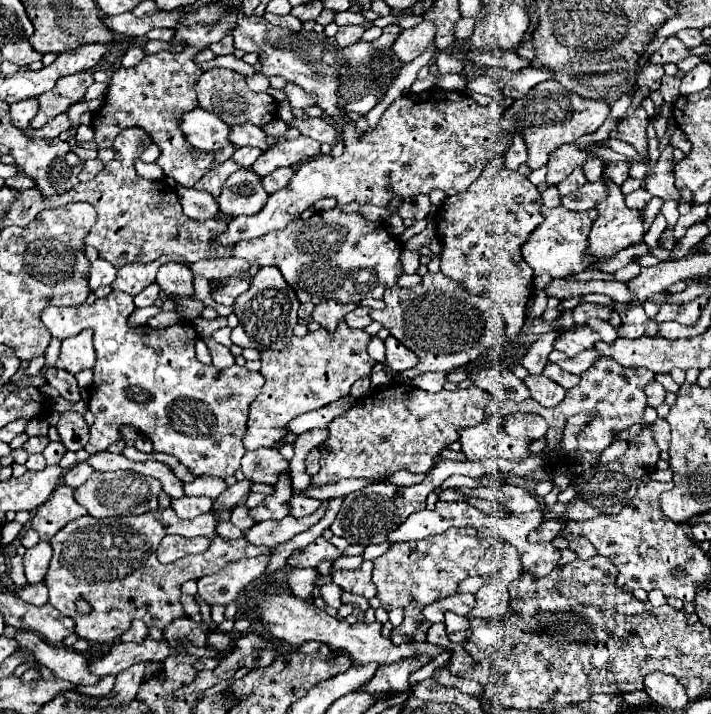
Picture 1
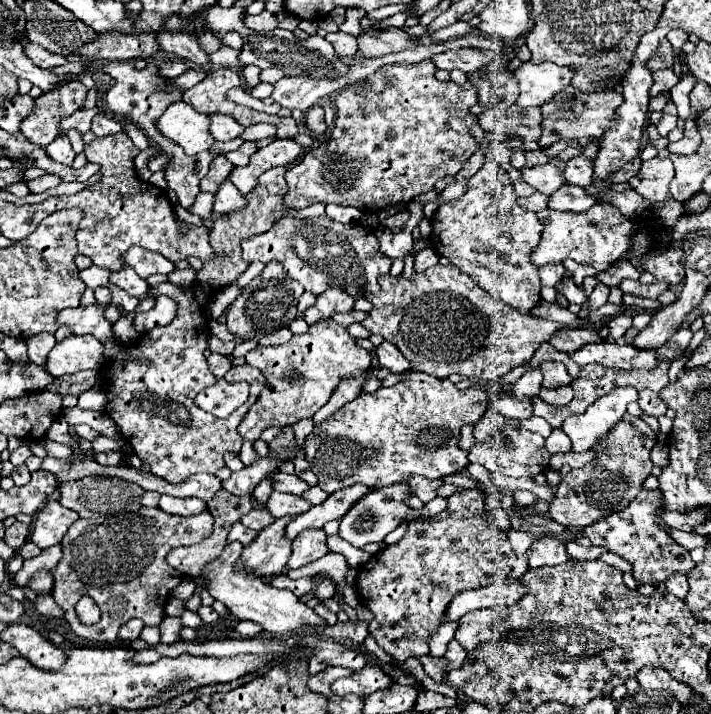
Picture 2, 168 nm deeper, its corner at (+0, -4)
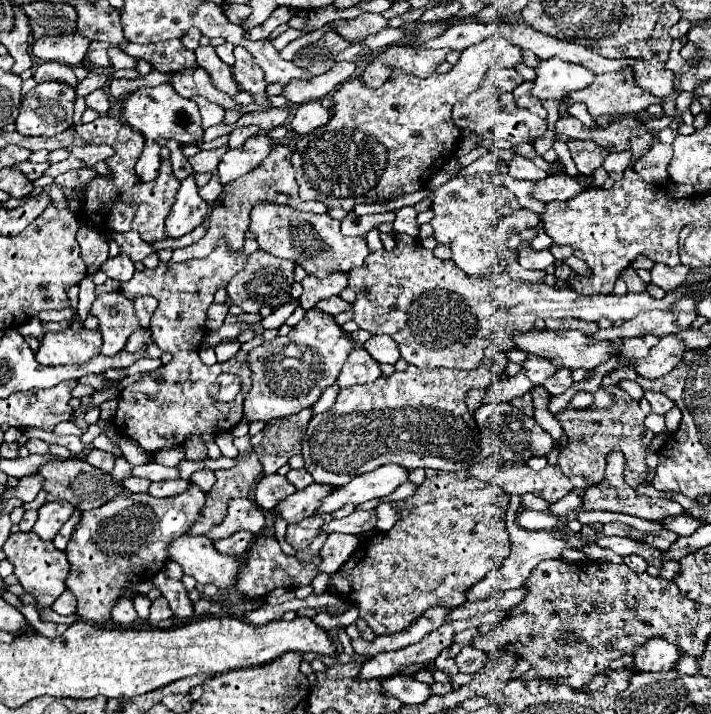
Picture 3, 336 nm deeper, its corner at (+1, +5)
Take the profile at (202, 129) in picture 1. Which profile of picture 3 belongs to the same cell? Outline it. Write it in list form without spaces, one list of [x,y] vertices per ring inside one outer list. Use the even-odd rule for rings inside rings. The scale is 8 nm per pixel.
[[[169,83],[157,87],[141,87],[129,93],[121,103],[121,117],[129,127],[139,131],[145,139],[144,150],[135,165],[136,174],[143,182],[153,181],[159,173],[161,158],[157,139],[173,139],[191,145],[191,143],[199,143],[203,137],[201,115],[195,101],[177,95]]]

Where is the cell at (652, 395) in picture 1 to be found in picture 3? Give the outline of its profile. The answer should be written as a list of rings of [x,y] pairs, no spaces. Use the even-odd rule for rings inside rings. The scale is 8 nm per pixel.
[[[645,391],[645,399],[651,403],[653,411],[655,411],[655,413],[659,413],[659,415],[665,415],[665,413],[669,413],[669,411],[675,407],[675,403],[673,403],[667,395],[663,395],[663,393]]]

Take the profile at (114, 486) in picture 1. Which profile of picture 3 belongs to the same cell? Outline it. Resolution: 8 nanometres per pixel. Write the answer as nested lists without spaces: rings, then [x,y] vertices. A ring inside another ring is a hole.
[[[51,459],[39,469],[39,475],[45,479],[43,489],[47,491],[47,501],[69,501],[81,511],[95,509],[123,491],[123,485],[111,481],[111,475],[91,467],[83,459]]]

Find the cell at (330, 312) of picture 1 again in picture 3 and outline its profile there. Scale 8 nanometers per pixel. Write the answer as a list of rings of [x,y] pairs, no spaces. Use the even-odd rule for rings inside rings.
[[[331,273],[331,277],[325,277],[325,279],[307,275],[301,281],[301,285],[303,285],[303,295],[299,297],[299,301],[301,301],[301,307],[309,311],[311,307],[315,307],[317,301],[331,295],[339,295],[347,287],[347,273]]]

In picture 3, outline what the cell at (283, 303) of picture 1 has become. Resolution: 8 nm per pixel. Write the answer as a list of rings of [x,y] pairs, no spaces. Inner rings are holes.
[[[257,249],[255,253],[249,255],[249,261],[245,263],[245,267],[241,269],[241,273],[237,273],[229,285],[227,285],[227,293],[229,293],[229,301],[233,305],[239,305],[245,313],[257,313],[263,305],[271,305],[273,309],[277,309],[279,305],[291,301],[291,285],[293,285],[293,269],[295,263],[287,261],[287,259],[279,259],[269,255],[263,249]]]

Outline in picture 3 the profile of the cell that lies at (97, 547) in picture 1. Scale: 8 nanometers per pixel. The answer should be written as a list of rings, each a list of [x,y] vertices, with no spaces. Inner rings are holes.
[[[189,483],[187,493],[179,493],[179,497],[157,499],[149,493],[131,493],[125,489],[119,497],[107,501],[107,505],[83,511],[83,519],[65,549],[71,563],[67,589],[77,599],[77,615],[87,623],[107,623],[117,597],[135,595],[127,585],[147,581],[163,569],[167,545],[193,527],[203,505],[205,493]]]

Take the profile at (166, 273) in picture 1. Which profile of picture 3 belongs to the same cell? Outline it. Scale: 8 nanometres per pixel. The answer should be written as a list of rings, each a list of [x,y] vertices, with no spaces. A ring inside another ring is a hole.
[[[127,231],[127,233],[109,233],[107,237],[109,243],[109,253],[111,257],[125,253],[131,257],[131,261],[143,261],[147,255],[151,255],[151,247],[139,237],[139,233],[135,231]]]

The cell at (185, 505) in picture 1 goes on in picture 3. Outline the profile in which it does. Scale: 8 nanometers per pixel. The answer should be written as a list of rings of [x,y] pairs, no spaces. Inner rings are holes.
[[[167,479],[167,481],[155,481],[149,485],[149,495],[153,497],[173,497],[173,495],[179,495],[187,489],[187,481],[181,481],[181,479]]]

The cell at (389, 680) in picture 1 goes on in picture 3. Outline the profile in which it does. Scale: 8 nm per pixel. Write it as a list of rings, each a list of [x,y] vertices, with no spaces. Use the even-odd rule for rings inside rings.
[[[425,469],[425,481],[415,489],[415,493],[409,499],[393,503],[393,509],[399,513],[393,529],[361,539],[355,553],[339,567],[339,571],[329,575],[327,591],[355,603],[359,619],[367,621],[377,635],[403,631],[433,605],[463,605],[467,601],[467,589],[481,581],[491,569],[503,565],[503,559],[509,553],[511,541],[505,527],[507,505],[509,495],[503,493],[501,487],[483,483],[467,471],[447,473]]]

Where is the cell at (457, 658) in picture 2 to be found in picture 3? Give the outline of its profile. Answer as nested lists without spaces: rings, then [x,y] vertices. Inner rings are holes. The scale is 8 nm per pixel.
[[[447,649],[447,651],[443,651],[443,653],[435,659],[435,667],[437,667],[437,669],[441,669],[441,671],[445,671],[447,675],[455,675],[455,673],[459,673],[459,669],[457,669],[455,661],[453,661],[453,659],[451,659],[451,655],[449,655],[449,649]]]

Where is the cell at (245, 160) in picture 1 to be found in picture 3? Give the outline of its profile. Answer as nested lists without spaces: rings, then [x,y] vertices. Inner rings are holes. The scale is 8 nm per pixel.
[[[247,125],[247,127],[237,127],[231,135],[229,135],[229,147],[235,149],[239,145],[243,145],[249,137],[257,135],[259,133],[259,127],[257,125]]]

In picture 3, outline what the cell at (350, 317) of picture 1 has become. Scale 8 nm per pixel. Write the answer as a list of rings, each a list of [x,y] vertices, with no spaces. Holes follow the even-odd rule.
[[[335,295],[335,297],[327,297],[327,299],[319,301],[315,307],[317,307],[317,309],[321,309],[323,313],[337,315],[337,313],[343,313],[343,311],[351,309],[351,303],[347,303],[347,301],[343,301],[341,297],[337,297],[337,295]]]

